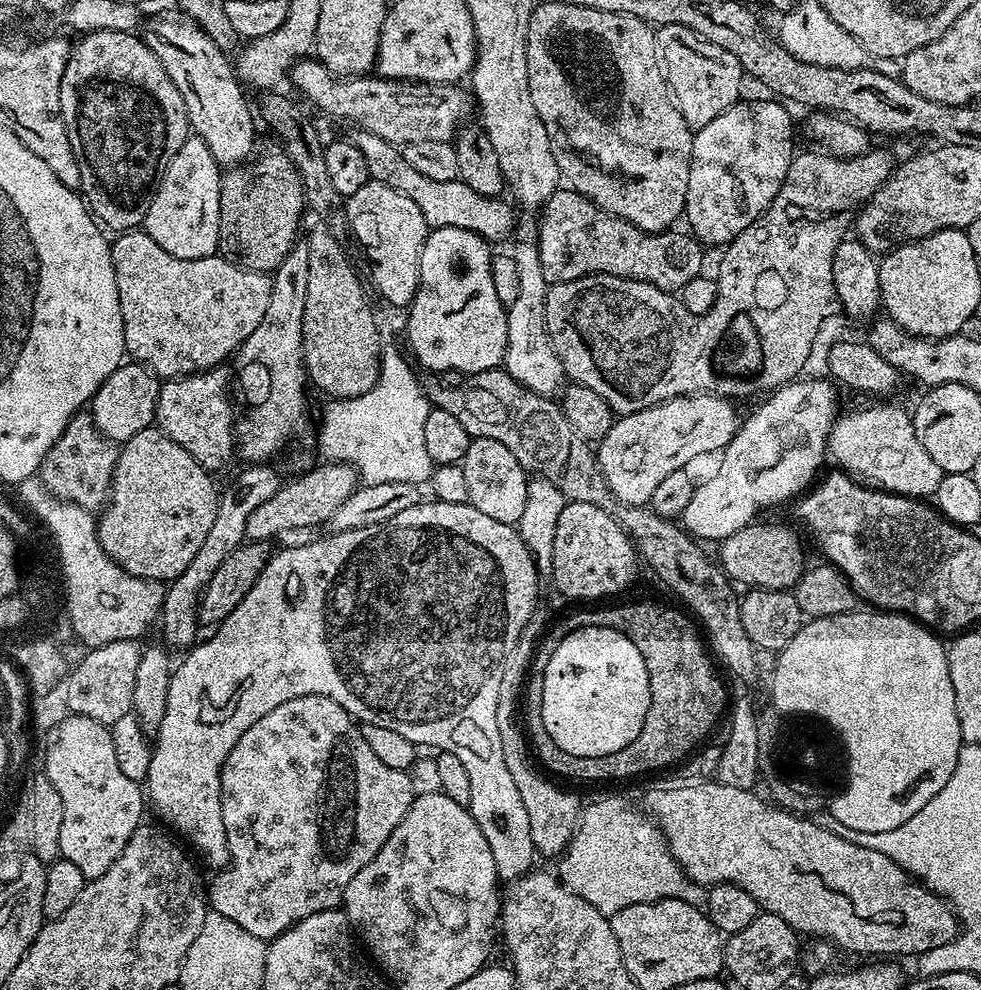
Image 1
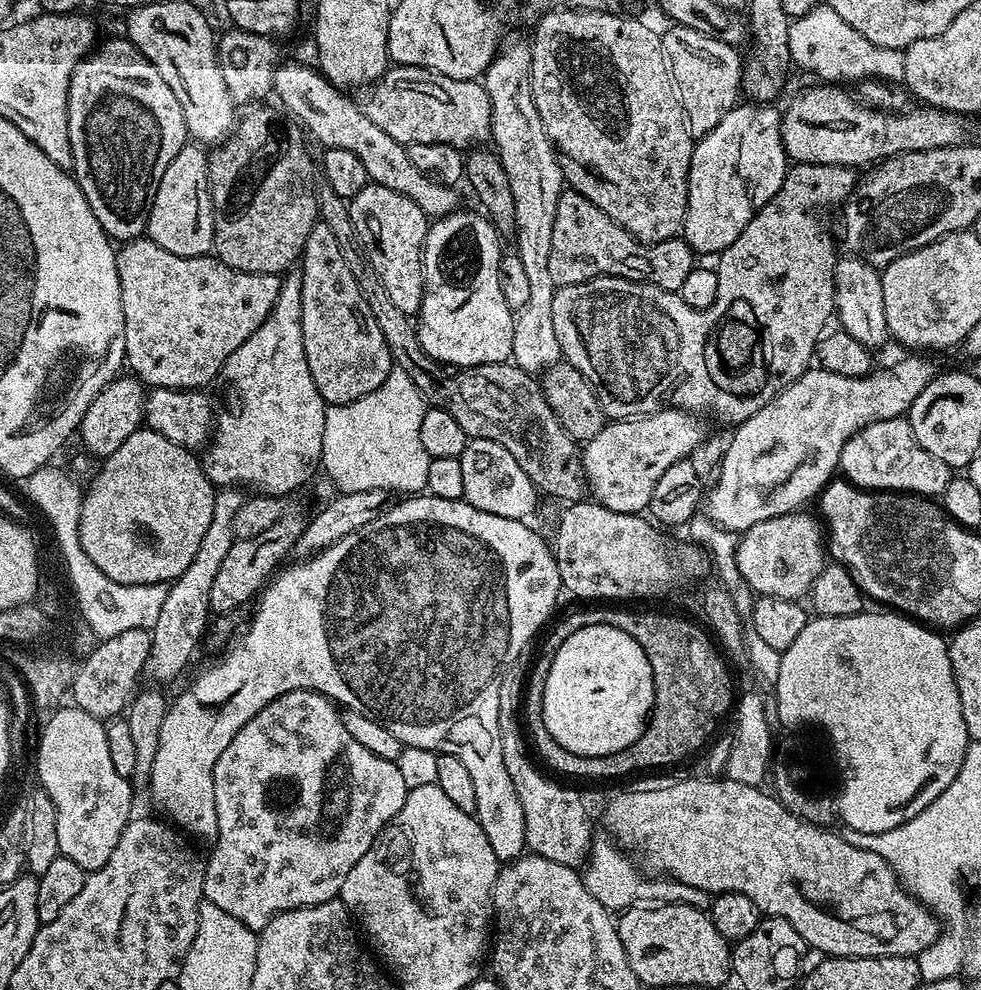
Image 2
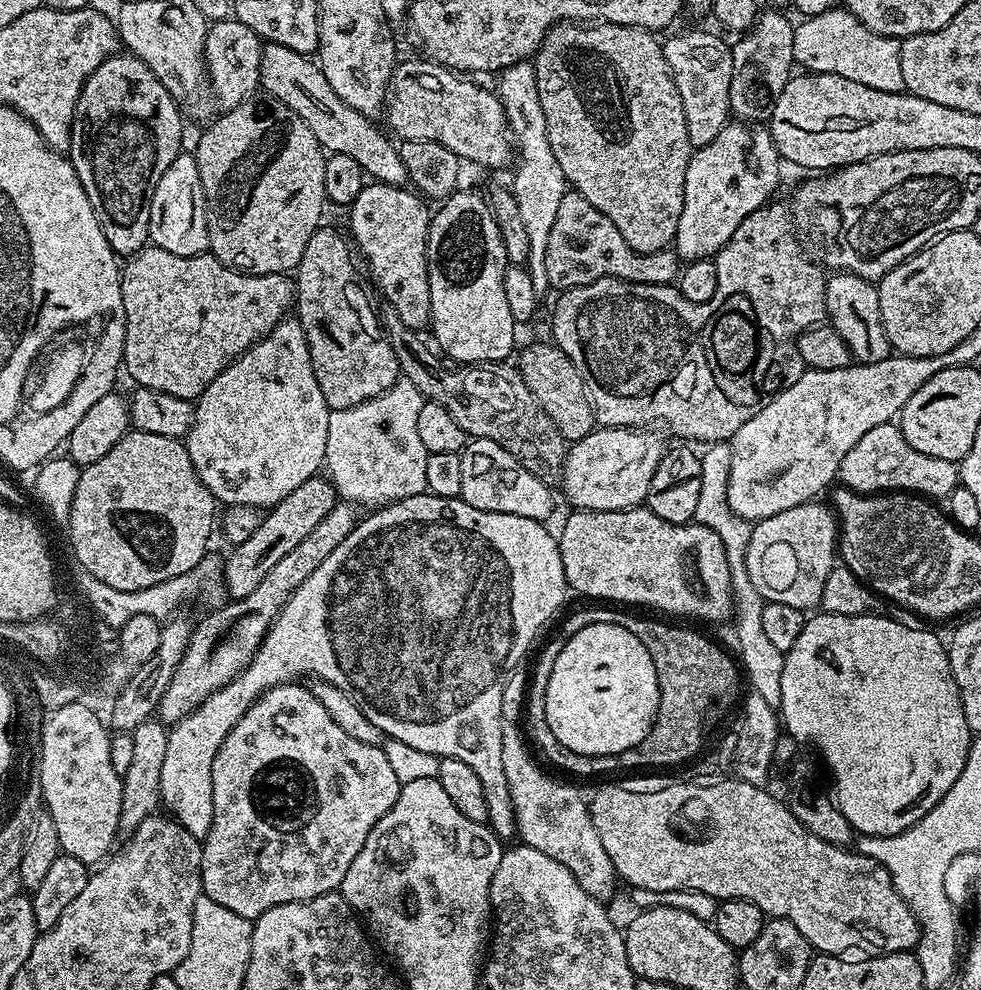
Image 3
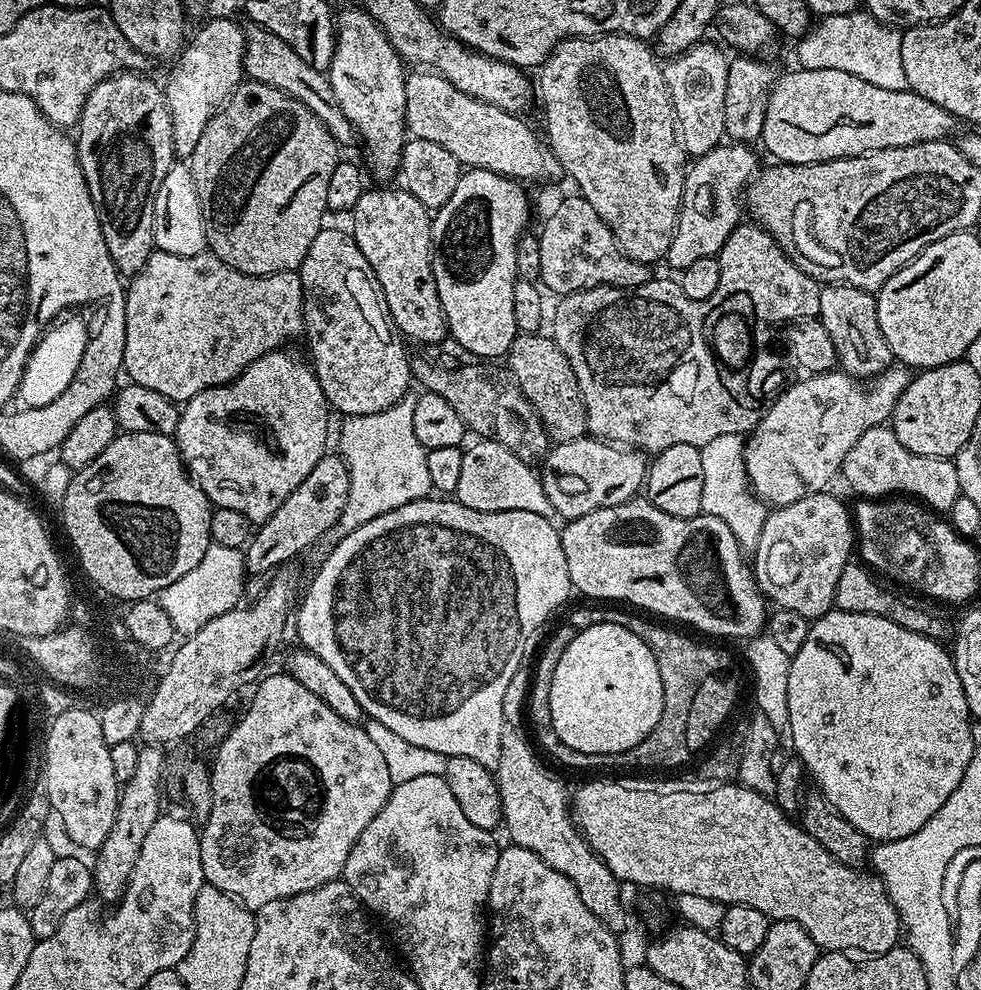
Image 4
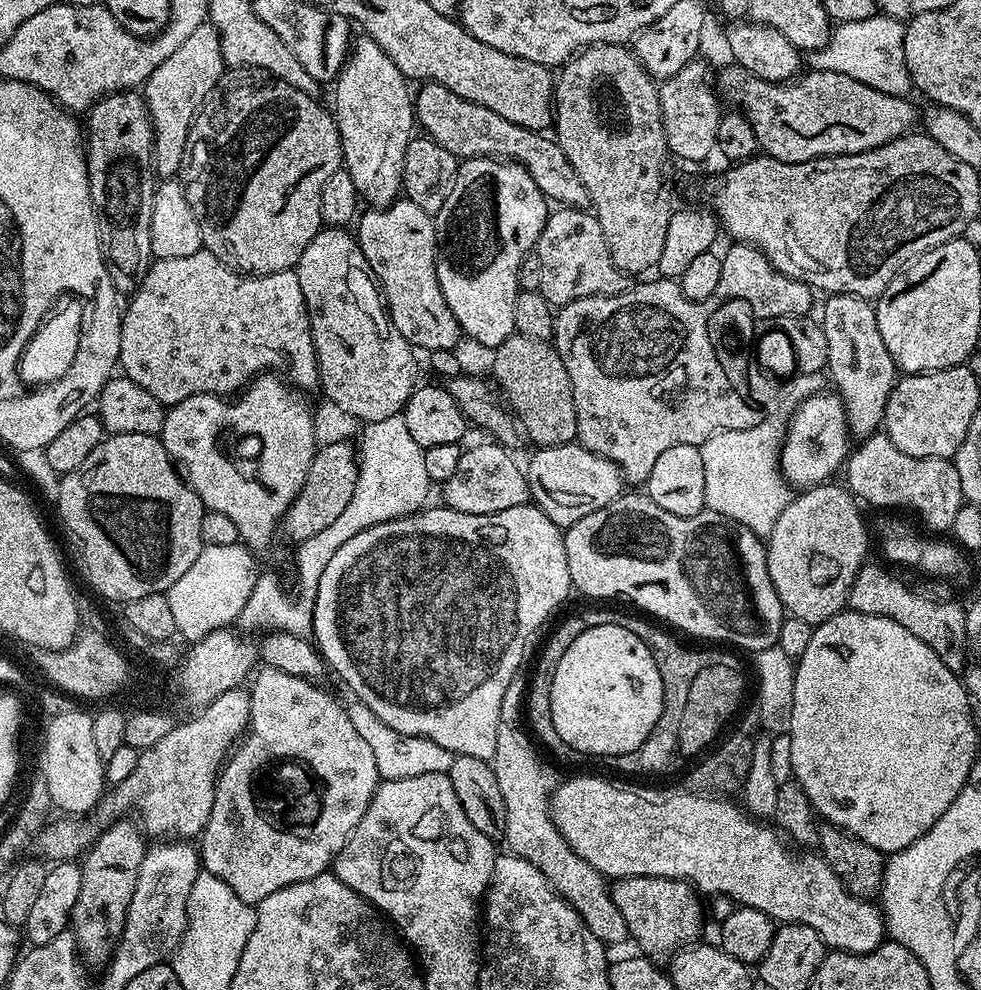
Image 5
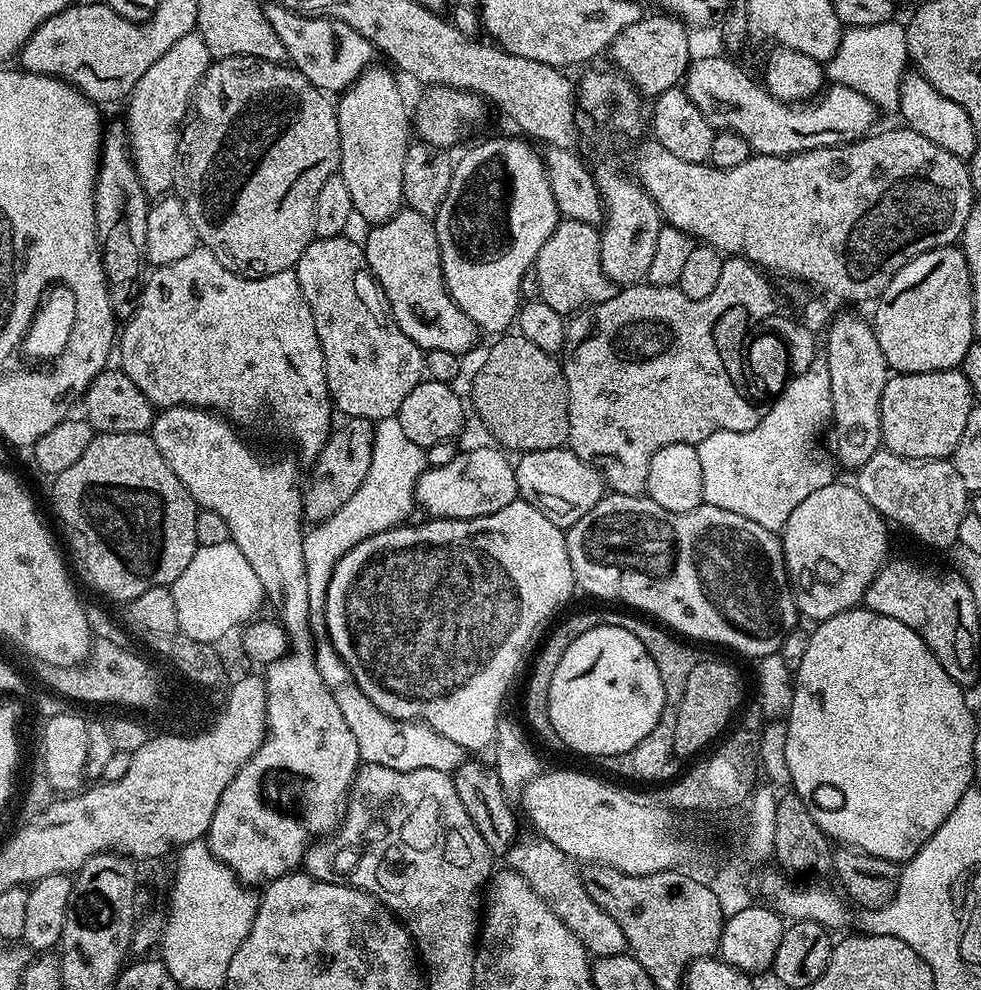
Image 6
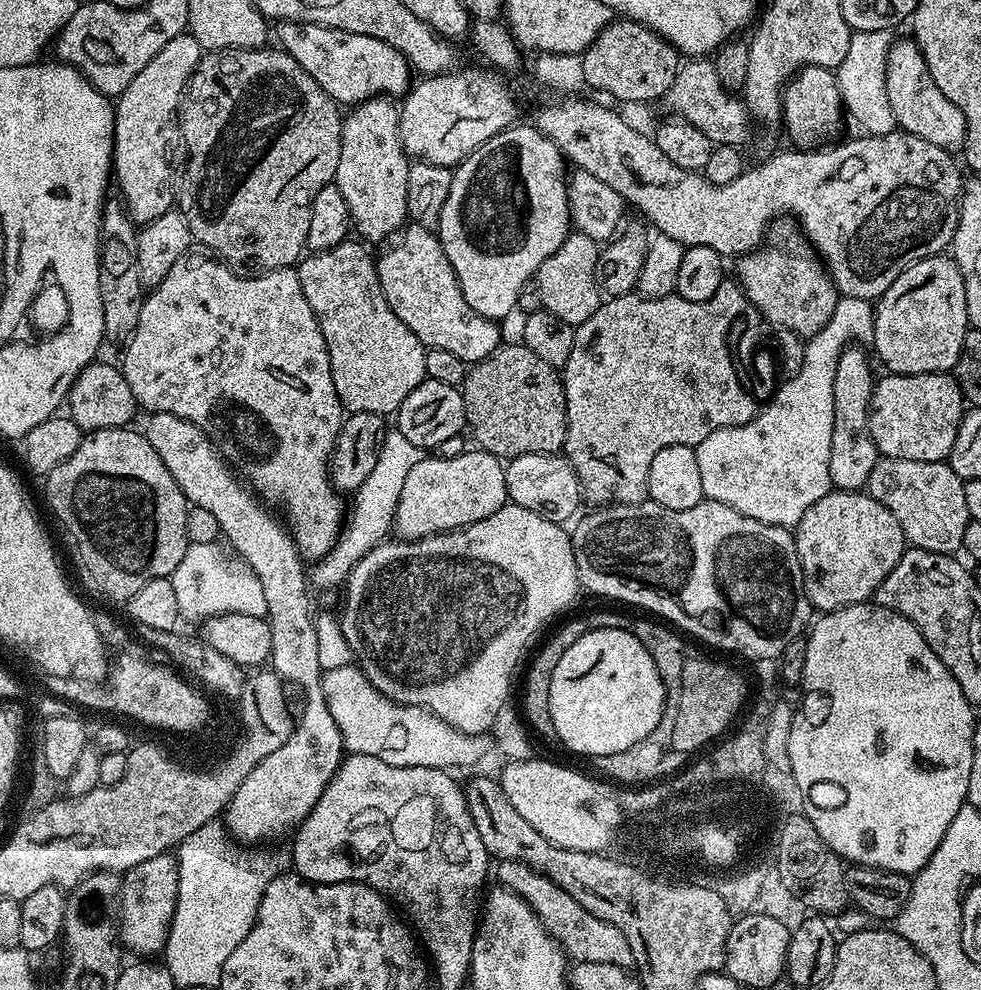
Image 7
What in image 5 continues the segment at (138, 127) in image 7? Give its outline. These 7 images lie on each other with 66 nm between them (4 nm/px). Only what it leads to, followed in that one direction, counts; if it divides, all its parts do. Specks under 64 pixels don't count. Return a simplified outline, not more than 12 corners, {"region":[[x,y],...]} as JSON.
{"region":[[198,26],[142,86],[157,177],[179,173],[192,121],[225,75]]}

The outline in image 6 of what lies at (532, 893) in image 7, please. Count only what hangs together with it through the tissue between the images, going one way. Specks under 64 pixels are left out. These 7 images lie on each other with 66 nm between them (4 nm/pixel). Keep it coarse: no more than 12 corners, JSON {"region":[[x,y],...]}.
{"region":[[539,834],[517,839],[507,867],[593,957],[628,952],[622,926],[577,865]]}

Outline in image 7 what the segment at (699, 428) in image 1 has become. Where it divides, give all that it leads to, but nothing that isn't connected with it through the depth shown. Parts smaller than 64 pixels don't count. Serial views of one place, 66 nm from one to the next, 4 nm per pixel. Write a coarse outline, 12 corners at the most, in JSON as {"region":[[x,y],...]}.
{"region":[[563,454],[515,456],[511,503],[561,526],[581,511]]}

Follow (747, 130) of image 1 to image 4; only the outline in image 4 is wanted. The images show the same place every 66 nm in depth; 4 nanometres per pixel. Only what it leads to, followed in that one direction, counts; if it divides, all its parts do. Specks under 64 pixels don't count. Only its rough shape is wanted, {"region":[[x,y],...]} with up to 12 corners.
{"region":[[747,144],[691,161],[666,264],[716,256],[758,171]]}

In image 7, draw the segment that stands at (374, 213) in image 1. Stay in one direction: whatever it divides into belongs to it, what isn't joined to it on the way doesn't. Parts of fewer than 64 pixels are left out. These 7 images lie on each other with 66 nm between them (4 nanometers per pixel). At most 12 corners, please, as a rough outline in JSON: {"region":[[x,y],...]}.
{"region":[[431,228],[375,257],[390,310],[471,366],[501,347]]}

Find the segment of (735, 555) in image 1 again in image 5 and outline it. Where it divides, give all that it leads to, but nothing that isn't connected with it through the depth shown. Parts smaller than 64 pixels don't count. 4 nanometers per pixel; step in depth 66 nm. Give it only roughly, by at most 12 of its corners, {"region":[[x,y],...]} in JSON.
{"region":[[847,487],[793,495],[766,537],[785,613],[845,611],[870,528]]}

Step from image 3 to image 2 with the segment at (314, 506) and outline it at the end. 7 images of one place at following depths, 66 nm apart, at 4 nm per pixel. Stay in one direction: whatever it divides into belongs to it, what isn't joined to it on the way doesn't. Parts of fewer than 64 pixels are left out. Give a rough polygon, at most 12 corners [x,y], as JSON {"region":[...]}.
{"region":[[286,514],[233,539],[209,609],[251,605],[293,555],[305,517]]}

